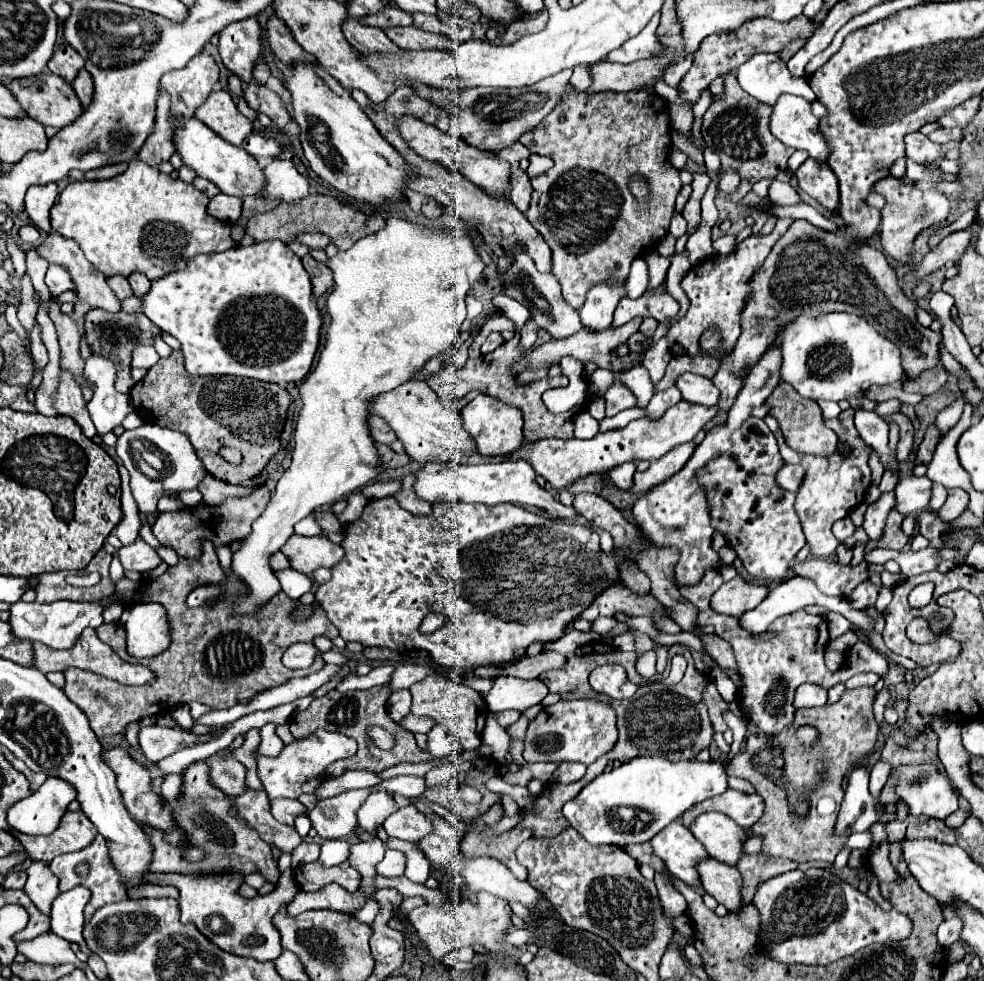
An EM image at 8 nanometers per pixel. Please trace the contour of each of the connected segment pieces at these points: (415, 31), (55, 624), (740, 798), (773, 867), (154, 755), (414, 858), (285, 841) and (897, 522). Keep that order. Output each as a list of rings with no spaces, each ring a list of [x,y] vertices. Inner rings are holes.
[[[387,27],[385,35],[403,49],[455,49],[455,43],[449,37],[427,33],[419,27]]]
[[[133,591],[129,597],[125,597],[123,593],[111,593],[109,597],[103,597],[101,601],[91,601],[91,603],[77,603],[77,601],[53,601],[53,603],[25,603],[25,601],[17,601],[11,603],[11,617],[9,617],[9,625],[11,625],[11,633],[17,639],[27,639],[27,641],[41,641],[43,645],[51,647],[51,649],[71,649],[71,645],[75,645],[75,641],[79,639],[81,631],[85,627],[93,627],[97,629],[103,623],[103,609],[111,603],[117,605],[129,605],[129,603],[137,603],[141,599],[141,591]]]
[[[727,789],[719,797],[711,797],[707,801],[701,801],[699,805],[693,805],[685,815],[683,815],[683,825],[689,825],[693,817],[705,811],[719,811],[727,817],[731,817],[737,825],[743,829],[749,829],[761,815],[763,815],[763,799],[759,795],[745,795],[735,789]]]
[[[741,855],[737,861],[737,869],[743,877],[743,901],[751,903],[755,889],[761,881],[767,881],[769,877],[781,875],[785,871],[797,869],[797,863],[791,859],[775,859],[771,855]]]
[[[153,725],[153,727],[145,727],[139,729],[139,745],[145,751],[145,757],[155,763],[179,749],[183,749],[187,743],[193,741],[207,741],[207,735],[191,735],[185,731],[177,731],[171,727],[161,727],[161,725]]]
[[[389,837],[385,841],[389,849],[397,849],[405,855],[407,865],[405,865],[405,877],[415,881],[415,883],[425,883],[429,877],[429,861],[425,853],[419,851],[419,845],[415,841],[399,841],[395,837]]]
[[[247,791],[239,797],[231,797],[239,815],[259,833],[259,837],[281,851],[293,851],[303,837],[295,831],[295,827],[279,823],[269,811],[269,799],[263,791]]]
[[[891,509],[883,537],[879,541],[871,539],[865,547],[865,553],[873,551],[873,549],[897,549],[897,551],[901,551],[909,543],[909,537],[901,533],[901,521],[903,521],[903,515],[897,509]]]

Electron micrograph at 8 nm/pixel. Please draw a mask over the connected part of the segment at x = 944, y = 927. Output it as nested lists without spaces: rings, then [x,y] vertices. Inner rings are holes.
[[[945,911],[945,921],[943,921],[943,923],[939,925],[939,929],[937,929],[939,945],[943,945],[943,947],[953,945],[953,943],[959,939],[959,931],[961,931],[961,927],[963,927],[961,919],[959,919],[955,913]]]

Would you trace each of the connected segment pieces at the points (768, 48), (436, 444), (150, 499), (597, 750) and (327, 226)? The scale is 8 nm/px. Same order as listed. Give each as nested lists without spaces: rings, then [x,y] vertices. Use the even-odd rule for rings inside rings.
[[[799,15],[799,17],[791,19],[789,23],[777,23],[777,21],[771,21],[771,19],[753,19],[753,21],[747,21],[745,25],[741,25],[737,31],[709,35],[701,43],[699,51],[693,53],[693,67],[679,83],[681,99],[685,101],[685,105],[693,107],[699,101],[699,93],[705,87],[709,87],[709,83],[713,79],[725,75],[729,71],[735,71],[741,63],[745,63],[755,53],[779,53],[791,41],[797,41],[797,39],[807,41],[807,39],[813,37],[813,33],[819,27],[821,27],[821,23],[815,23],[813,19],[809,19],[805,15]]]
[[[411,377],[393,391],[375,397],[369,407],[373,415],[381,417],[395,431],[397,439],[405,447],[405,453],[413,461],[427,463],[427,461],[455,461],[457,453],[475,451],[475,443],[463,429],[461,410],[467,403],[465,398],[458,399],[452,404],[441,403],[425,381]]]
[[[145,423],[137,429],[125,431],[121,437],[117,437],[115,451],[131,475],[131,491],[139,511],[145,517],[155,513],[159,497],[175,491],[197,489],[197,485],[209,475],[203,469],[203,461],[199,461],[193,445],[187,441],[187,435],[167,427]]]
[[[591,699],[560,700],[555,705],[543,707],[543,711],[529,723],[523,759],[527,763],[543,761],[543,751],[547,753],[547,761],[579,761],[591,765],[597,757],[609,751],[617,741],[615,713],[607,703],[591,701]]]
[[[307,195],[305,199],[295,203],[281,203],[277,209],[265,213],[265,215],[255,215],[249,219],[245,227],[245,235],[249,235],[255,241],[265,241],[269,235],[281,239],[283,243],[293,243],[295,235],[299,233],[325,233],[329,235],[331,243],[339,249],[345,251],[349,249],[359,237],[365,237],[377,229],[381,229],[385,219],[381,215],[365,215],[349,205],[343,205],[339,199],[331,195]]]

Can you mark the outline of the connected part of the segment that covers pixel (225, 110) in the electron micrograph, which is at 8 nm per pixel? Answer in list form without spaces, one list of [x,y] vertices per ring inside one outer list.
[[[223,89],[213,91],[207,101],[199,105],[195,117],[231,145],[241,145],[241,141],[253,131],[253,123],[237,111],[231,93]]]

